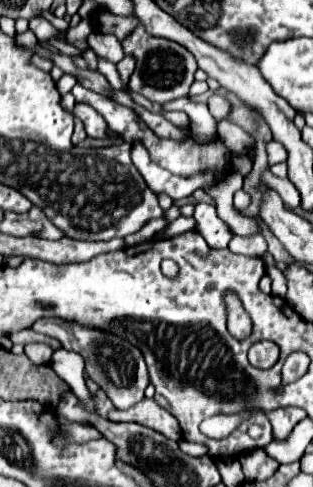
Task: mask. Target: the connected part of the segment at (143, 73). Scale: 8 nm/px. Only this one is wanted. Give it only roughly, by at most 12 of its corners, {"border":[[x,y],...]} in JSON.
{"border":[[139,24],[123,42],[137,60],[131,92],[165,104],[189,94],[197,62]]}

